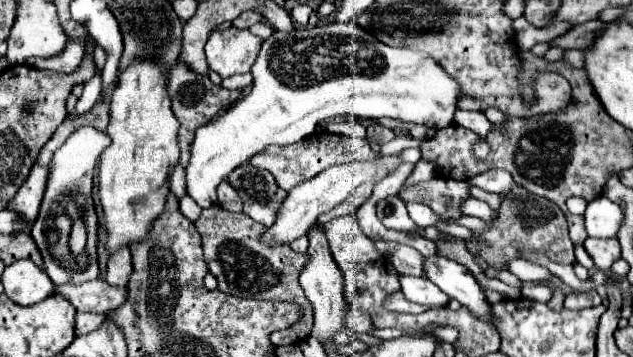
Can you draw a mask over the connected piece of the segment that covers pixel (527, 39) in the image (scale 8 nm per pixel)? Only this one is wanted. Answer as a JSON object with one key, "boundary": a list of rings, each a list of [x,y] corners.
{"boundary":[[[523,16],[513,20],[511,26],[513,26],[513,32],[515,32],[515,42],[517,42],[519,50],[531,50],[539,42],[551,42],[553,38],[565,34],[571,28],[565,22],[555,24],[555,26],[547,26],[547,28],[535,28]]]}

